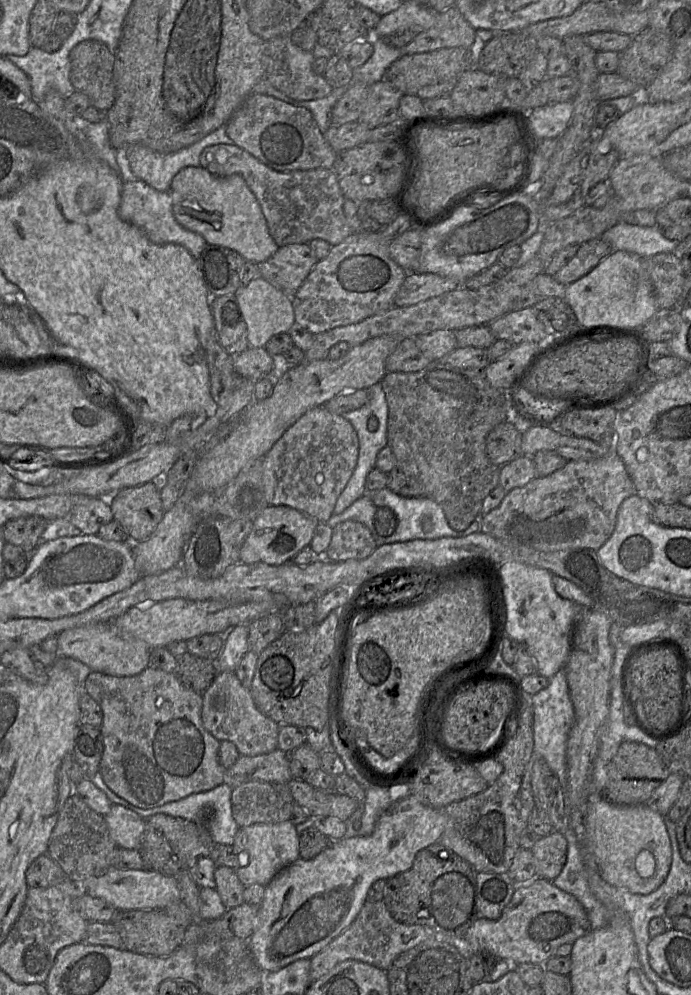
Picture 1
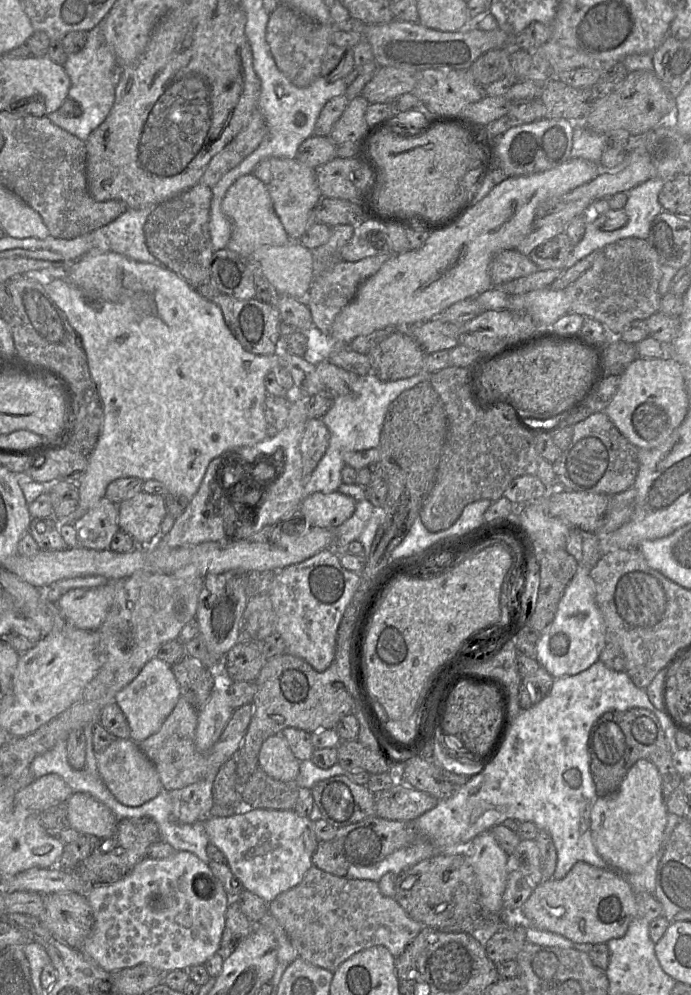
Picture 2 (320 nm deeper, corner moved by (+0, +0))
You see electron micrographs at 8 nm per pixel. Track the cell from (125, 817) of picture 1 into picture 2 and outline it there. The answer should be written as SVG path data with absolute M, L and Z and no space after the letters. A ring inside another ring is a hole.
M73 793L65 802L70 828L82 835L101 839L116 829L118 819L103 803L85 793Z

